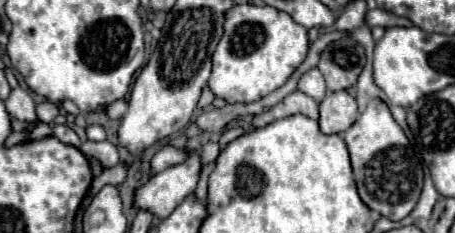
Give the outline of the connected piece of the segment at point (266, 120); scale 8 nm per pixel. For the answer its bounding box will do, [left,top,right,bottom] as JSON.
[253,90,319,128]

